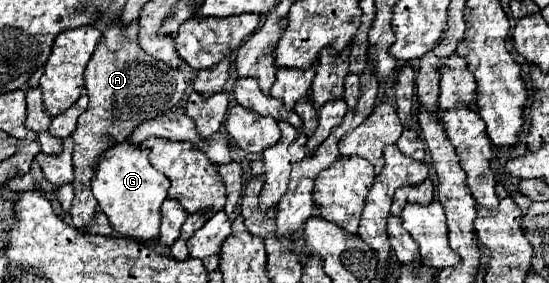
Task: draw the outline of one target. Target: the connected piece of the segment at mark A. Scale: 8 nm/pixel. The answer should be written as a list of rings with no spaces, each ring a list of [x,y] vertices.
[[[138,20],[128,26],[130,28],[122,48],[110,50],[106,46],[106,38],[102,38],[84,72],[84,88],[90,102],[86,112],[78,118],[76,130],[72,132],[74,184],[78,184],[78,190],[90,188],[98,158],[112,144],[110,140],[104,140],[104,136],[114,138],[114,144],[124,142],[140,122],[170,112],[186,90],[186,78],[180,68],[170,68],[168,64],[162,64],[160,60],[154,60],[142,52],[138,46]]]

